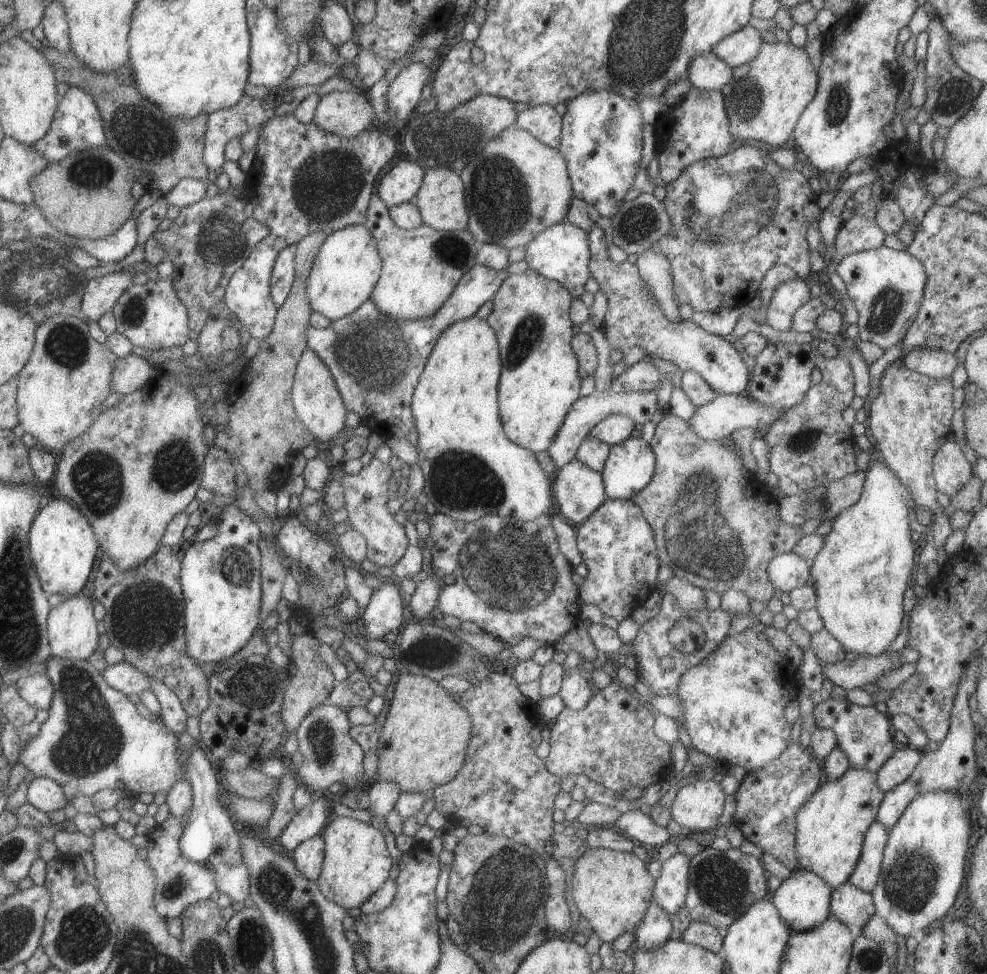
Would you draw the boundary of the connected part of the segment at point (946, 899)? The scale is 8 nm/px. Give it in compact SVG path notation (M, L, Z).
M921 792L910 806L904 810L899 820L889 830L885 847L881 876L871 893L875 904L875 913L888 924L897 936L908 939L921 936L930 924L944 918L958 900L958 892L966 876L966 854L971 832L971 801L958 792Z

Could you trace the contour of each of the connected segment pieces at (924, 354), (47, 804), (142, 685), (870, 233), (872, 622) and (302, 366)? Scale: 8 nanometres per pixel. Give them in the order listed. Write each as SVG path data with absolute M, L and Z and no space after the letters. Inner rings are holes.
M914 348L903 356L904 366L922 376L942 380L951 378L957 367L957 358L950 352L942 352L938 348Z
M36 777L28 785L28 802L38 810L50 813L64 809L71 799L66 796L64 788L57 784L56 780Z
M125 661L106 666L101 674L109 686L131 698L138 698L142 692L152 690L152 678Z
M870 201L857 204L850 220L840 226L835 243L836 264L842 258L860 251L874 250L884 245L886 234L877 224L879 203L873 205Z
M872 458L871 463L869 464L869 468L866 472L866 481L864 484L863 492L860 500L854 504L854 506L850 506L848 510L844 510L835 520L834 524L832 524L832 531L830 534L825 536L826 540L824 540L824 544L822 546L822 550L816 559L811 564L811 584L813 588L816 590L817 597L817 607L818 613L824 622L824 629L827 632L830 632L831 636L834 636L835 640L838 640L840 644L842 644L842 648L846 650L846 652L853 652L858 654L859 656L878 656L878 654L882 654L882 652L886 652L888 647L892 644L894 640L898 637L901 632L902 624L904 623L904 595L905 592L911 587L912 580L912 571L914 566L914 562L916 562L916 548L914 548L912 540L911 540L911 530L909 524L909 512L915 508L914 500L912 500L912 494L910 494L910 490L900 482L900 478L890 470L890 468L883 462L877 462Z
M307 349L298 362L296 375L294 378L292 401L294 411L299 420L308 428L309 432L318 441L321 447L331 445L336 436L344 429L346 414L346 404L338 391L335 379L330 370L322 360L316 356L316 352Z

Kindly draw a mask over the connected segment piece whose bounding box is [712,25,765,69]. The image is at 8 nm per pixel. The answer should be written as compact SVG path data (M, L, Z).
M747 25L738 32L734 32L734 35L726 37L724 40L720 40L712 52L720 58L723 62L726 62L730 68L734 69L742 64L748 64L760 52L760 46L764 44L762 38L762 32L757 28Z

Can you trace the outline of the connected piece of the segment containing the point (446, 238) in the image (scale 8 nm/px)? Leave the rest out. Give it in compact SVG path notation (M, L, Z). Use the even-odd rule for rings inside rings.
M374 194L370 198L370 205L366 210L366 223L365 226L374 236L377 244L377 250L382 260L382 271L380 280L376 284L371 296L376 308L382 314L386 314L392 320L422 320L434 315L438 312L438 308L445 304L458 282L462 280L462 276L476 265L476 256L481 244L478 243L474 236L468 230L442 232L430 228L426 224L418 226L412 230L404 230L398 226L390 218L389 209L384 205L384 202L379 198L378 194Z

